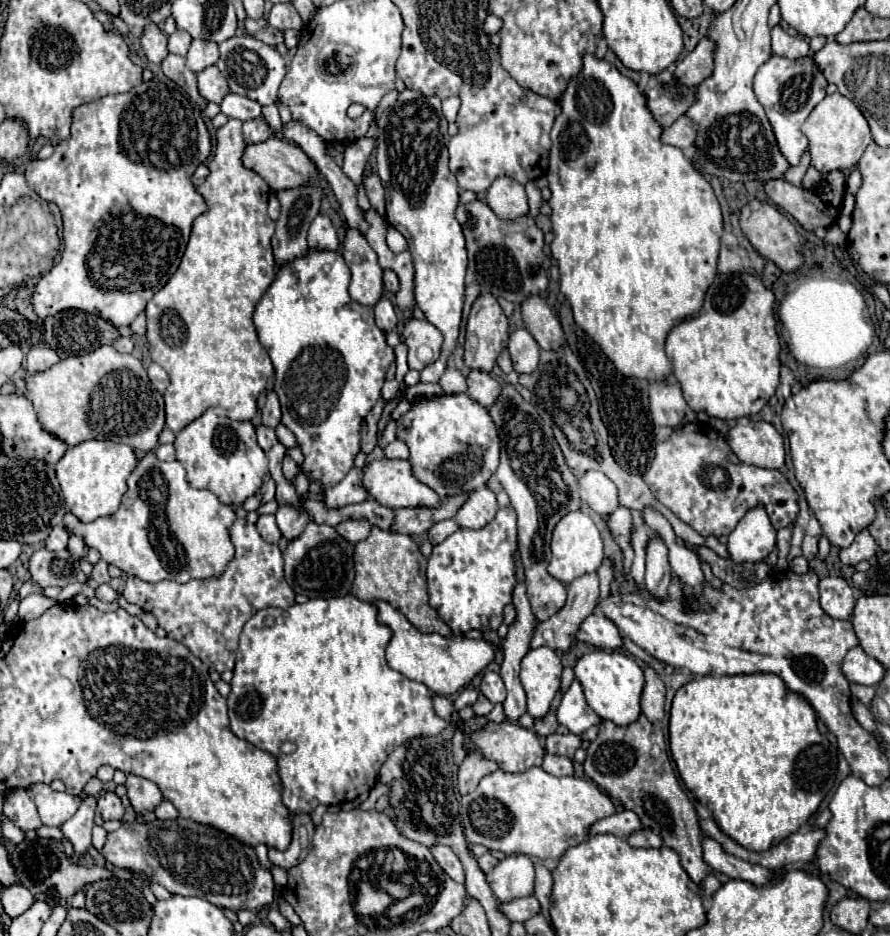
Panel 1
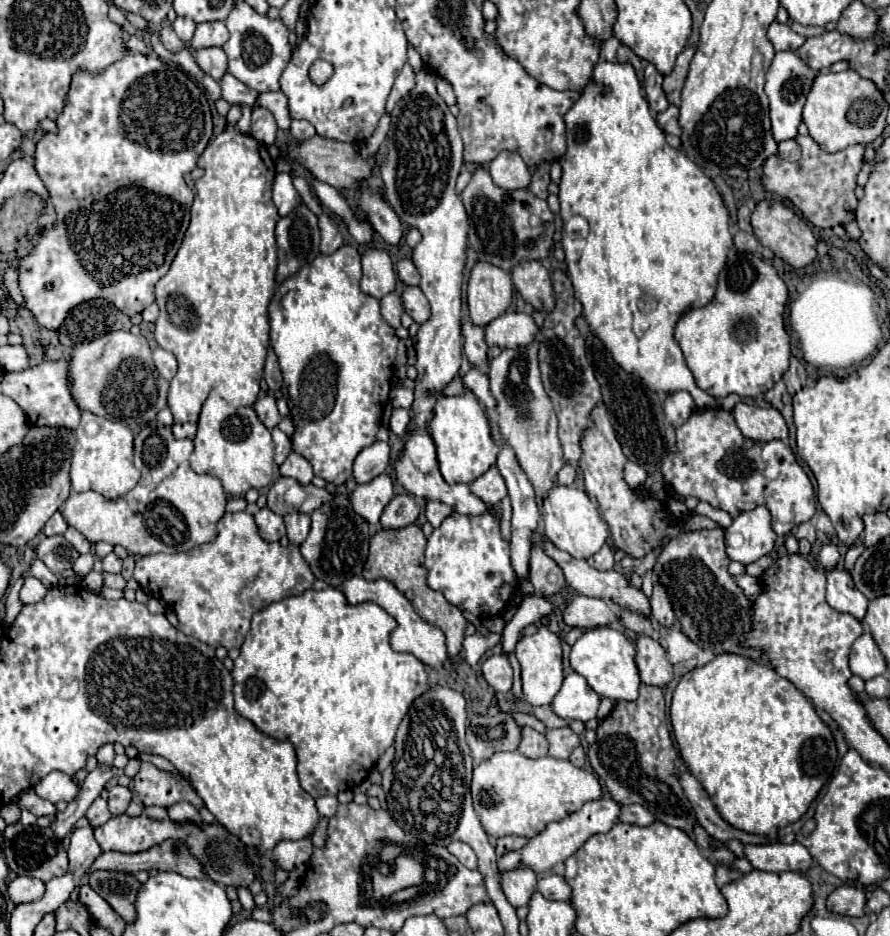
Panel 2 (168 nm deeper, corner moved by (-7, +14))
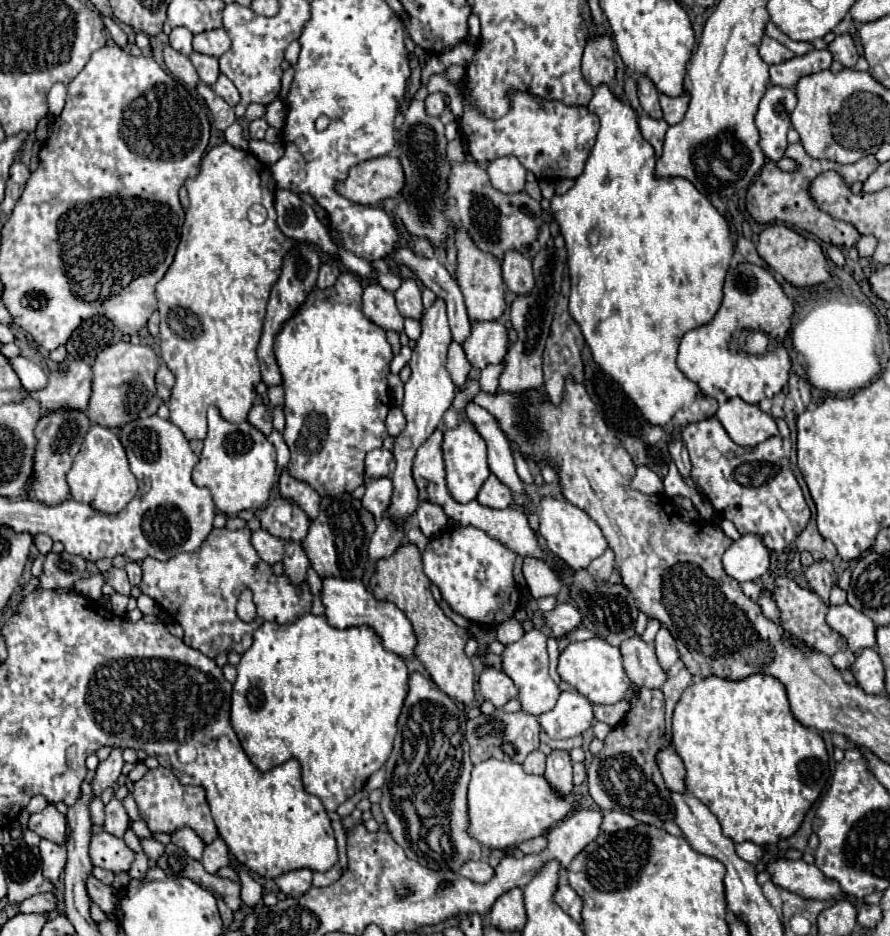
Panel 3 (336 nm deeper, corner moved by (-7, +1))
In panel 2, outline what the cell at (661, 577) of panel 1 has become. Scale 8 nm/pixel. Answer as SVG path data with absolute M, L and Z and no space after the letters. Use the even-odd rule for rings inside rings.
M660 581L654 583L654 593L650 597L650 603L652 603L652 619L658 621L658 625L670 629L676 623L676 617L674 617L674 611L672 611L668 591Z

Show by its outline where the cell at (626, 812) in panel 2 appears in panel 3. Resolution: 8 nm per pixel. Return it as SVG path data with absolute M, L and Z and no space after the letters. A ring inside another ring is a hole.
M608 810L604 812L604 820L602 820L602 832L616 832L616 830L628 830L636 826L636 820L630 814L624 814L620 810Z

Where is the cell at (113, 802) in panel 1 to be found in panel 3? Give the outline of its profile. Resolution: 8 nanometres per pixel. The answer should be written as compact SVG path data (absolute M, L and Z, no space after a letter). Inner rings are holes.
M114 796L108 804L106 804L106 820L104 820L104 830L116 838L122 838L124 832L128 830L128 814L126 808L122 806L122 802Z

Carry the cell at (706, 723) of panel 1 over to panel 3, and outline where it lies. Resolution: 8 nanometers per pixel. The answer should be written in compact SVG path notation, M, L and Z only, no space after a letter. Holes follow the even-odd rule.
M754 674L738 682L710 676L694 682L684 690L674 708L672 740L686 768L686 790L710 808L722 824L724 834L734 842L748 840L762 846L792 836L830 778L822 736L792 716L786 688L774 676Z

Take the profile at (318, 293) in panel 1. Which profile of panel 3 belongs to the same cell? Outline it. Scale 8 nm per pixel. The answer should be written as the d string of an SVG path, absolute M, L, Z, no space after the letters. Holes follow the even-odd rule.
M342 272L332 290L314 290L308 296L308 302L300 306L298 314L282 326L274 342L274 354L286 392L286 428L282 432L284 442L290 448L290 462L286 470L296 480L312 486L320 496L354 492L366 480L366 454L380 448L388 436L384 420L392 404L386 382L392 362L392 348L386 340L386 332L362 314L362 284L358 278L350 272Z

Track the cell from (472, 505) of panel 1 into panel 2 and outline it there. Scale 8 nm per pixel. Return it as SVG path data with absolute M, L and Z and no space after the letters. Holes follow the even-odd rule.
M492 465L484 475L480 475L476 481L470 483L470 489L476 497L480 497L486 505L496 505L506 497L506 485L504 477L500 475L498 467Z

